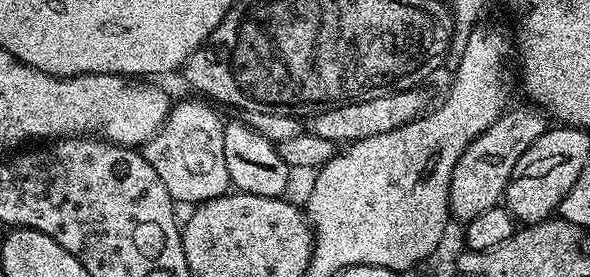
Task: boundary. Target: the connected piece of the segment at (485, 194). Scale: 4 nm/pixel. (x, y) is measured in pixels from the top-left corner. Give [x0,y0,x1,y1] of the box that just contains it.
[449,104,547,222]

